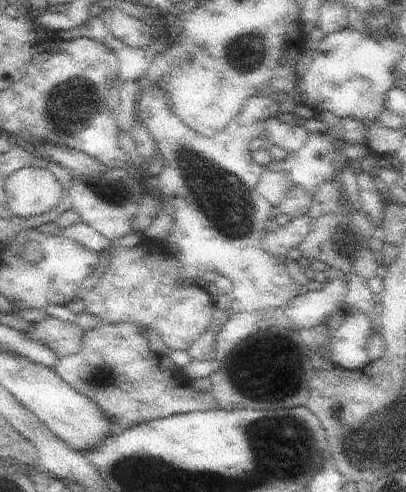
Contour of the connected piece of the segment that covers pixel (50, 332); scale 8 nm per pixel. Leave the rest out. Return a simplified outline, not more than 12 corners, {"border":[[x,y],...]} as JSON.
{"border":[[49,316],[25,334],[63,357],[80,352],[86,332]]}

